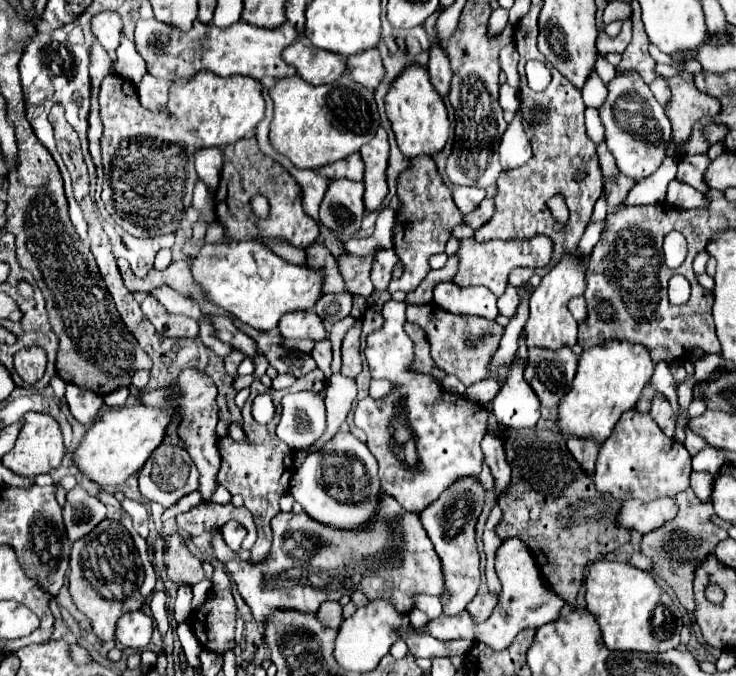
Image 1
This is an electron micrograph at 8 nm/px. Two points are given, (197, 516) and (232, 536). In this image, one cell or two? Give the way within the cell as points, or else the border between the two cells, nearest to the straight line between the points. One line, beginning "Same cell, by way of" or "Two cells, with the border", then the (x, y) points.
Two cells, with the border (219, 530), (221, 526), (224, 526), (231, 520), (236, 520), (245, 526), (247, 536), (241, 544), (241, 550)

